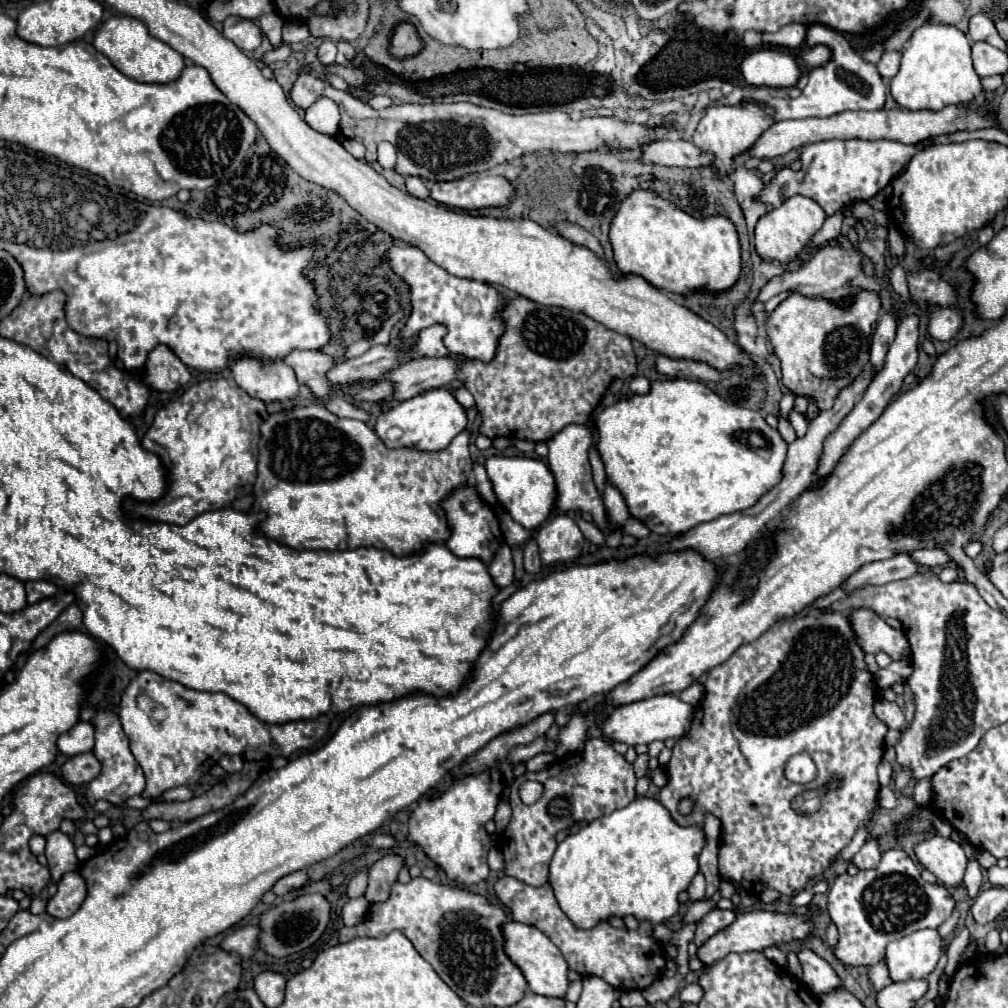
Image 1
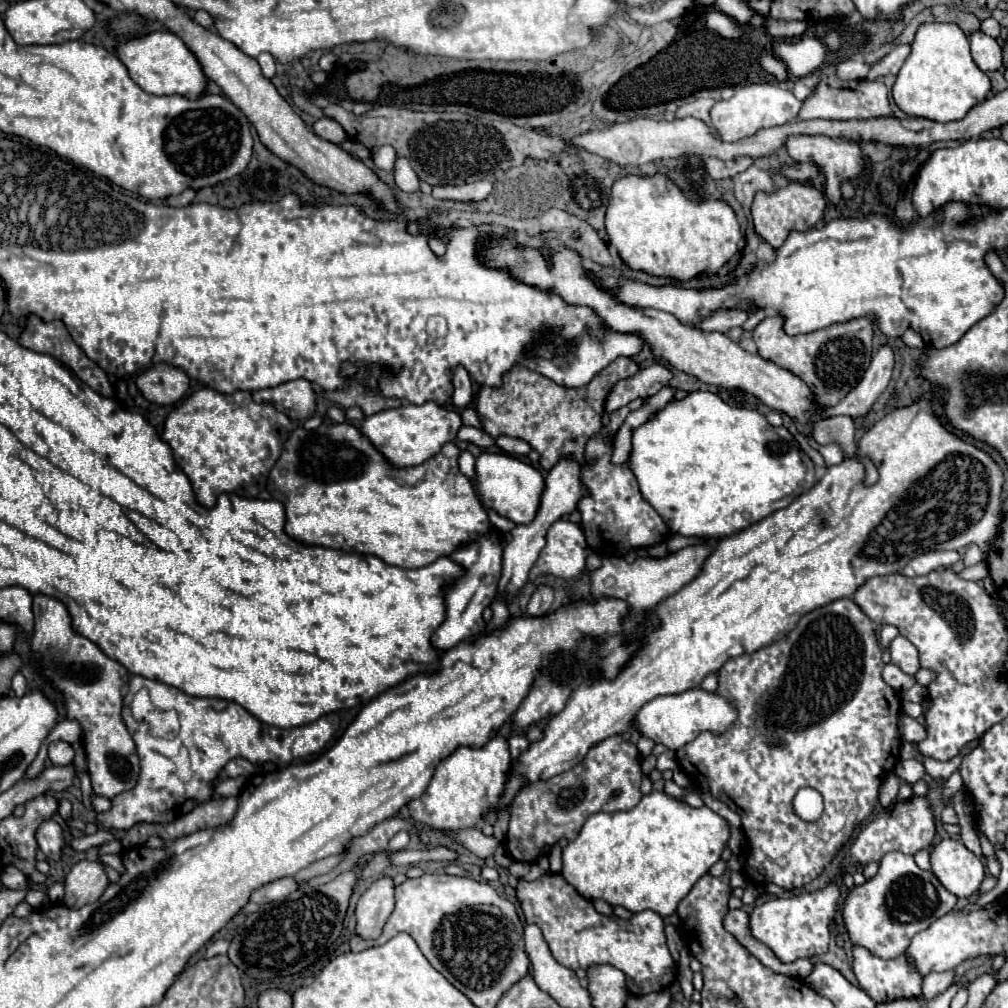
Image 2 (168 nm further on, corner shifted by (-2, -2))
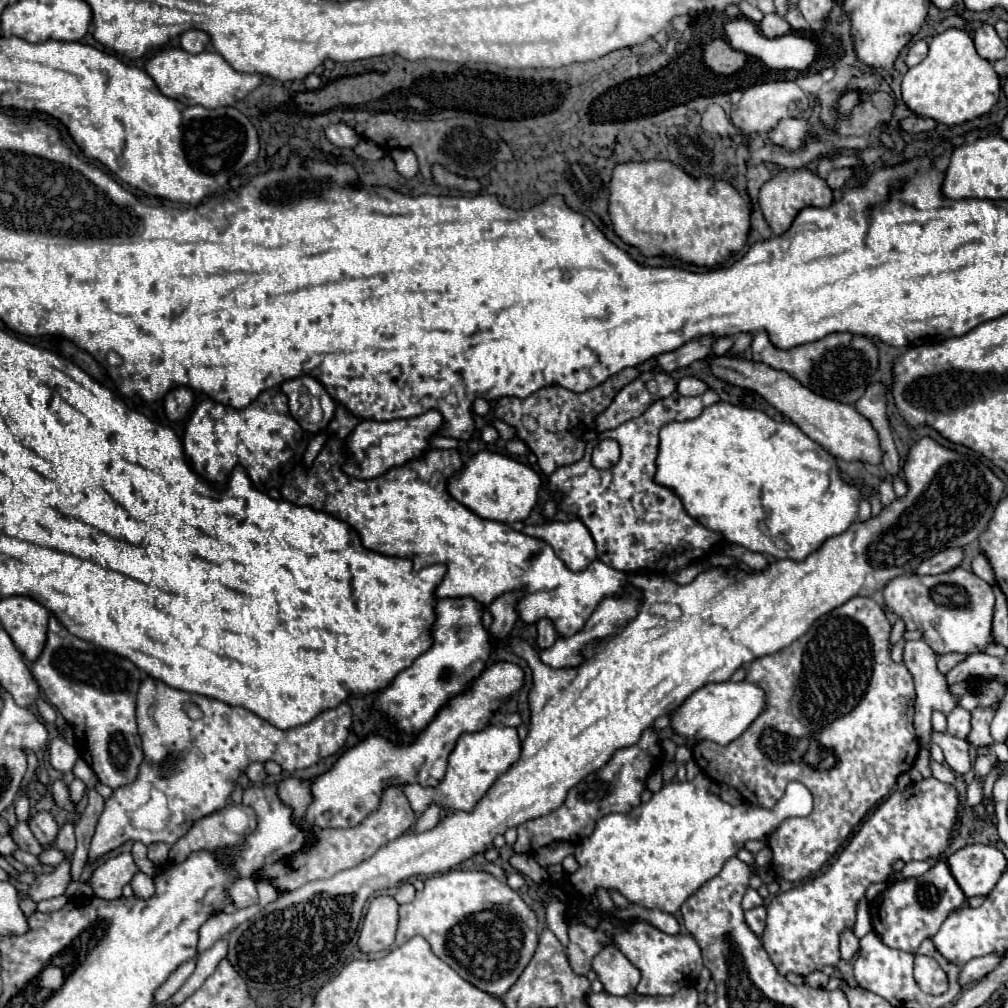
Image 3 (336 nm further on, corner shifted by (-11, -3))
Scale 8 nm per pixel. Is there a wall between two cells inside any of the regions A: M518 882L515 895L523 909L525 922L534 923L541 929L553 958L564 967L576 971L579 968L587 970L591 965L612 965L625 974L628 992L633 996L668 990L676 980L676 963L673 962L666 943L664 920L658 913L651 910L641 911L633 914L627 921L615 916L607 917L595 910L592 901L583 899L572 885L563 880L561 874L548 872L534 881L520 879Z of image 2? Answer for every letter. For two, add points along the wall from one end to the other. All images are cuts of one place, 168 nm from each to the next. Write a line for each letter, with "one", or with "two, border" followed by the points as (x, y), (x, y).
A: one

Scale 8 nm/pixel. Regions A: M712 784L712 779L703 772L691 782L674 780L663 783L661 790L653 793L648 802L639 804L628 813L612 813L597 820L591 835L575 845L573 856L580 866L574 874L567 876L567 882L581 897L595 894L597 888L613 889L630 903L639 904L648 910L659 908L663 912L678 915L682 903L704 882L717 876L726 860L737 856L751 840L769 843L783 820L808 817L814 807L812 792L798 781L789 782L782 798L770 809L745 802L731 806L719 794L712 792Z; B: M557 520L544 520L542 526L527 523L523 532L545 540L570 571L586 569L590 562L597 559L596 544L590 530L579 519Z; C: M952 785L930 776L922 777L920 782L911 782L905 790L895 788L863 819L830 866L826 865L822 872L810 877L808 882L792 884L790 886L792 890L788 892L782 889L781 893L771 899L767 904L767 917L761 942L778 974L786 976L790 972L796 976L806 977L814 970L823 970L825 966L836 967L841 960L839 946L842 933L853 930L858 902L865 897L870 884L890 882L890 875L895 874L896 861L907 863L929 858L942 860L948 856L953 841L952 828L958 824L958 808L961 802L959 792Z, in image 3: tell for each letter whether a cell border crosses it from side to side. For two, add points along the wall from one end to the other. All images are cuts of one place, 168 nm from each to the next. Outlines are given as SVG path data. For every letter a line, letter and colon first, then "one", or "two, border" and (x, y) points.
A: one
B: one
C: one

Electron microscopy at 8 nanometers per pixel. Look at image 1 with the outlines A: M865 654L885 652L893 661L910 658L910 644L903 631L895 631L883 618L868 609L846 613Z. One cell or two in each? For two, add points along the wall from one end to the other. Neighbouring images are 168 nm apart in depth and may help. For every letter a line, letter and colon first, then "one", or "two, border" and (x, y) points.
A: one

